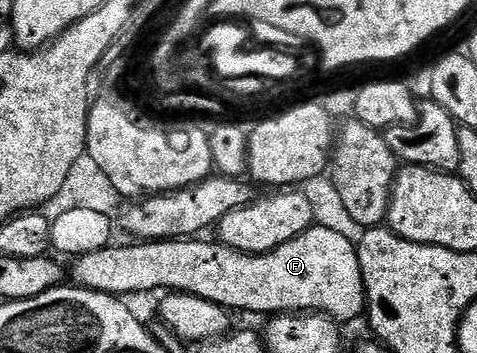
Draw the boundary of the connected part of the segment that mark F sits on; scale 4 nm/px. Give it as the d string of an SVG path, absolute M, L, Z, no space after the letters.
M315 224L288 244L280 244L267 254L242 254L223 246L217 240L142 240L138 246L117 246L111 244L100 251L79 257L73 264L77 285L88 290L99 290L101 294L127 296L142 294L145 290L162 290L200 296L209 302L220 304L227 311L247 310L250 314L281 316L299 312L325 314L339 324L363 317L367 309L366 289L360 272L358 247L346 234L333 230L330 226Z

